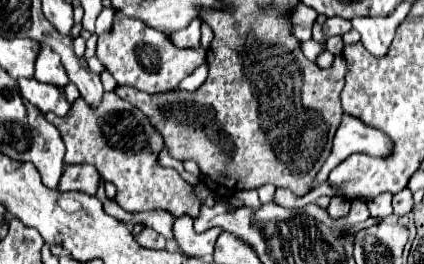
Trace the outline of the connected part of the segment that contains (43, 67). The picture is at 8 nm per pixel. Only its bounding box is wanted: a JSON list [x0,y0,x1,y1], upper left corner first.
[35,44,69,86]

